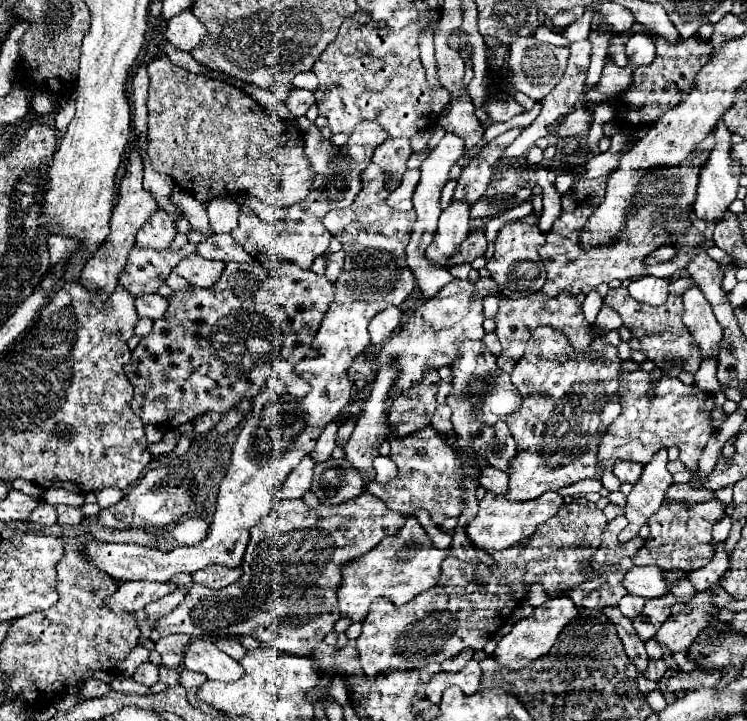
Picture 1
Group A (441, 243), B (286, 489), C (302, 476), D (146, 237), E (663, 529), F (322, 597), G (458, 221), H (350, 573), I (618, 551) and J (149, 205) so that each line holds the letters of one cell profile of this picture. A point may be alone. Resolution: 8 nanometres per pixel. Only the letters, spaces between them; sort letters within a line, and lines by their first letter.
A G
B C
D
E
F
H
I
J

